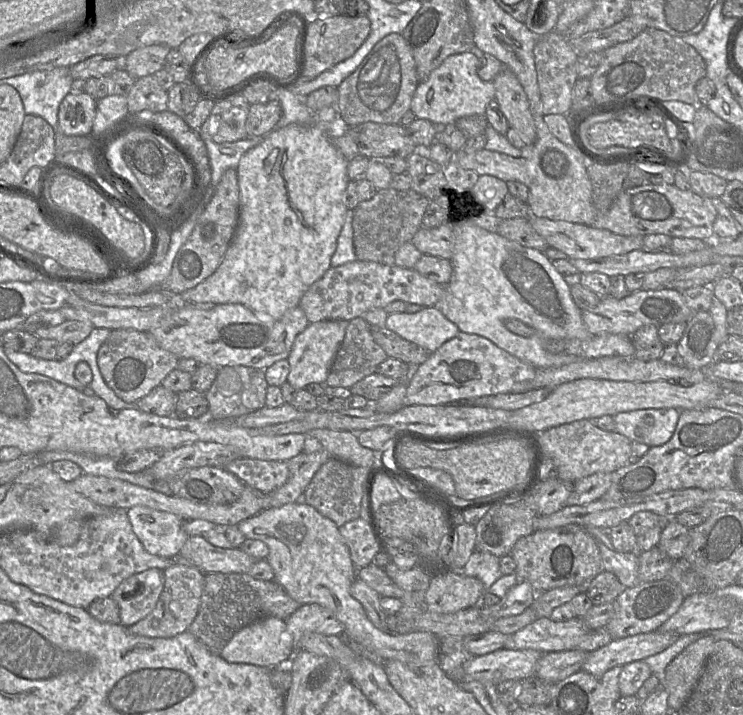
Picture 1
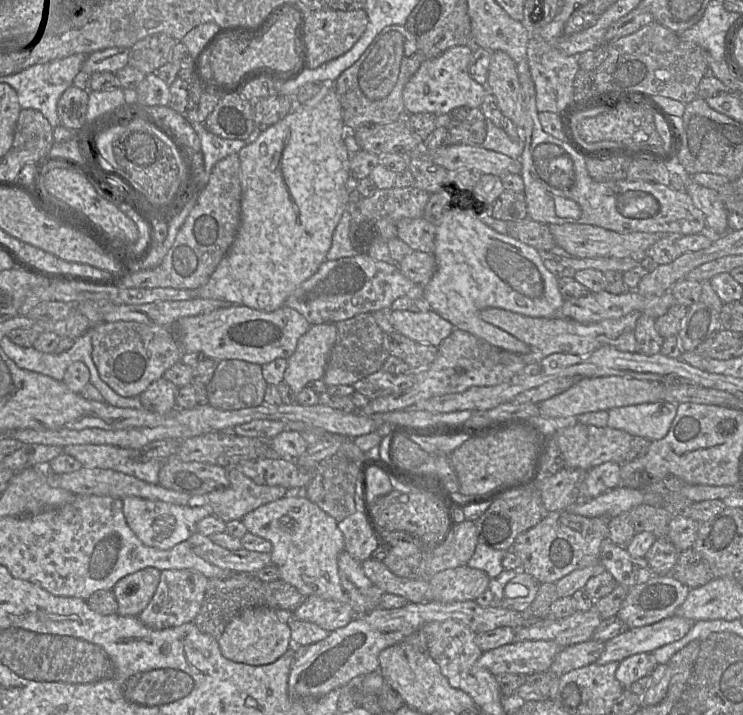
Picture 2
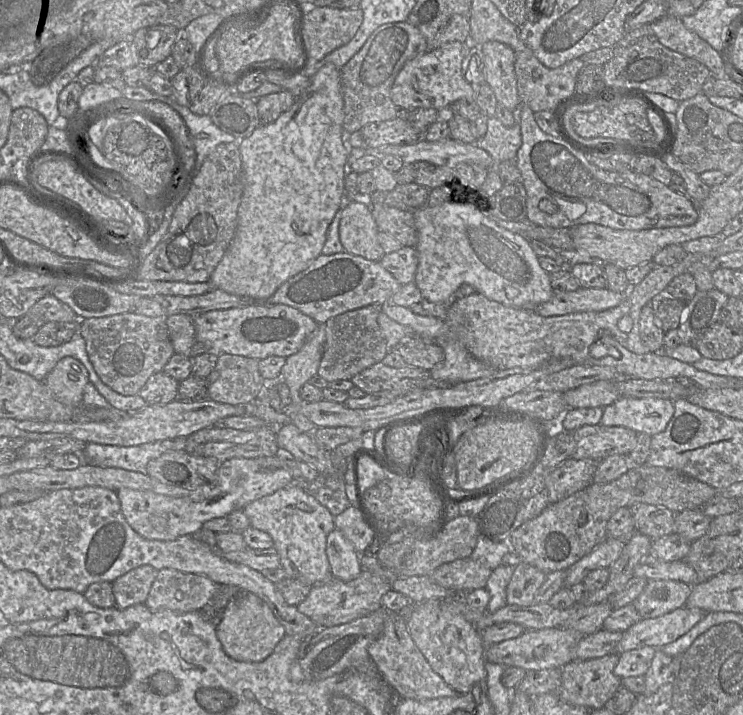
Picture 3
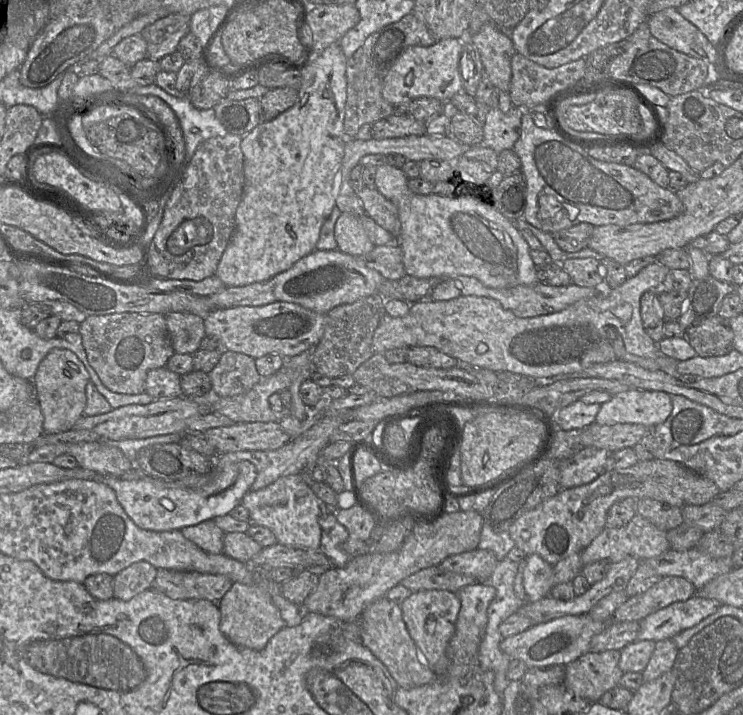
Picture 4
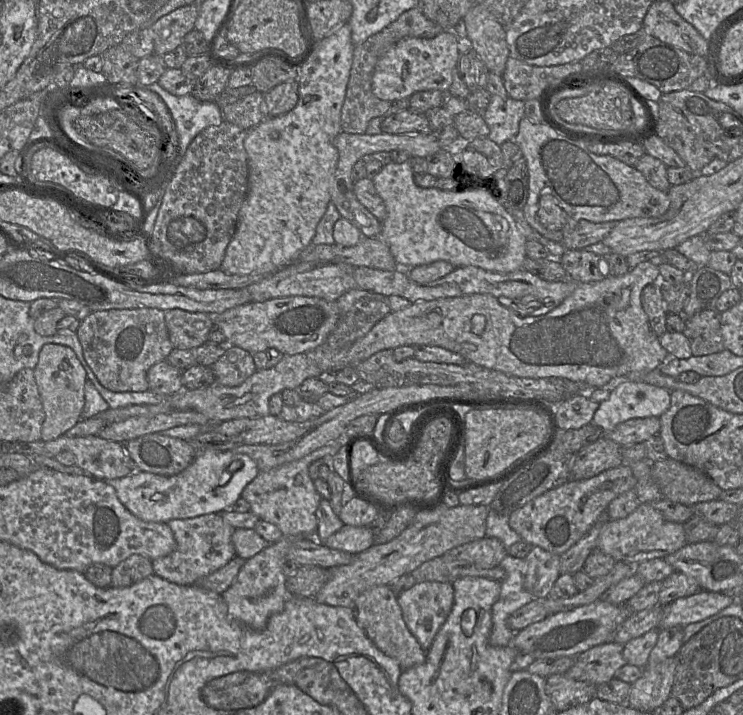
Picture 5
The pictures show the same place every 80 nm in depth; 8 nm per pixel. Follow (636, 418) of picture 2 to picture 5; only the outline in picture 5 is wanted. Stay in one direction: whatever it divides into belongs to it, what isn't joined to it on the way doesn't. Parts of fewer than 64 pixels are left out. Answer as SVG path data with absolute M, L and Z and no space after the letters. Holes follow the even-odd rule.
M621 379L610 386L609 397L600 402L592 423L610 431L630 419L660 418L670 407L670 392L644 382Z

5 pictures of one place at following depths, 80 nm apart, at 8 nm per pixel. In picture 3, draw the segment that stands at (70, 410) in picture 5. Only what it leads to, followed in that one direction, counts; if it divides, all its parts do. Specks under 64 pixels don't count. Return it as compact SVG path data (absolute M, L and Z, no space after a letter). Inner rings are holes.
M66 356L57 362L43 382L56 400L68 407L77 407L82 404L84 386L89 382L89 374L78 359Z

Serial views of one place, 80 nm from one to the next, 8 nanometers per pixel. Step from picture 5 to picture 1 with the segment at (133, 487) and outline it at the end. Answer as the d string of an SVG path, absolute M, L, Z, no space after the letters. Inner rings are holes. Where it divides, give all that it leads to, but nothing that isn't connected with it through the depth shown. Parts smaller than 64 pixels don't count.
M133 506L127 509L127 516L133 532L150 554L173 558L189 537L183 530L183 519L172 513Z

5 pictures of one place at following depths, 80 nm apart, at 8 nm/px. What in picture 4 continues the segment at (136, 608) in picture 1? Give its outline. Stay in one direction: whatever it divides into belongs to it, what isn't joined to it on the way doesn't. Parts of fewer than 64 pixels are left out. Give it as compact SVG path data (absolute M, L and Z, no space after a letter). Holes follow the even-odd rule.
M146 561L131 564L113 576L114 598L129 601L138 594L151 588L157 570Z

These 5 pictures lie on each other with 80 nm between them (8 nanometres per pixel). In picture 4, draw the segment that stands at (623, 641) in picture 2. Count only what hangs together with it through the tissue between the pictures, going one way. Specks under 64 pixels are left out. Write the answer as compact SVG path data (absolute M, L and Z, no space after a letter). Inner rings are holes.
M695 593L686 601L674 602L642 619L636 640L658 642L672 639L713 614L720 606L719 602Z

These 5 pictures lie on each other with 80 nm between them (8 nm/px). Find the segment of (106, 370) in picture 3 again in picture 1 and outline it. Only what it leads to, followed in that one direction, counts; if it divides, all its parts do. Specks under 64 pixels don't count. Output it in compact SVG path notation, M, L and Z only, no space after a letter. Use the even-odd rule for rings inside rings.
M114 329L97 353L97 363L107 386L123 401L136 404L177 367L179 358L161 348L149 331Z

